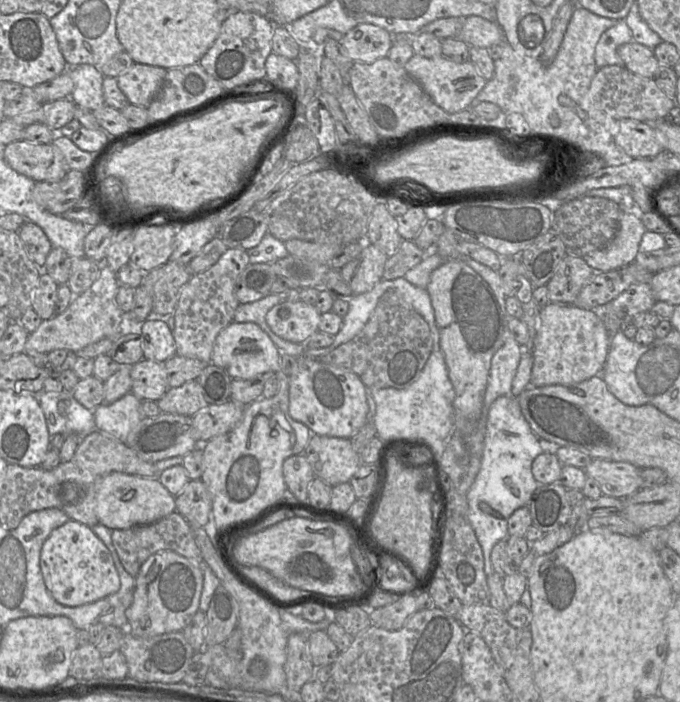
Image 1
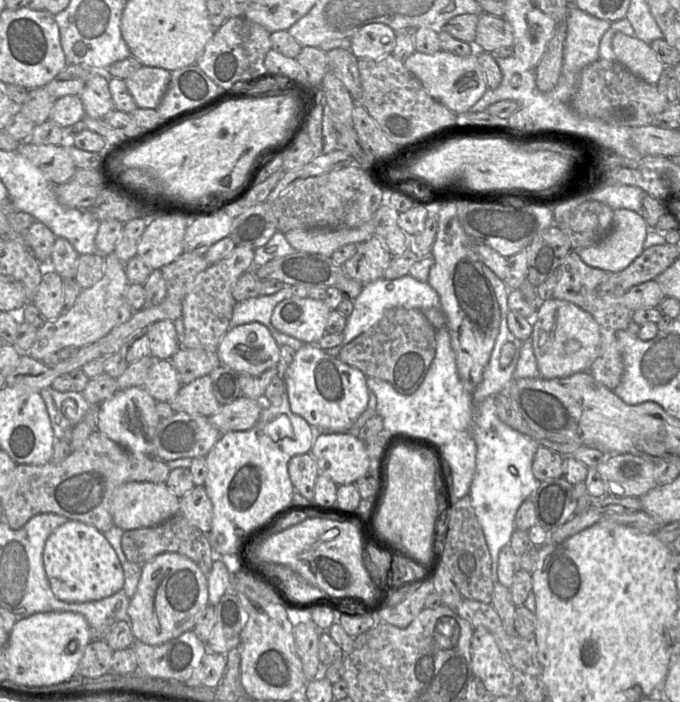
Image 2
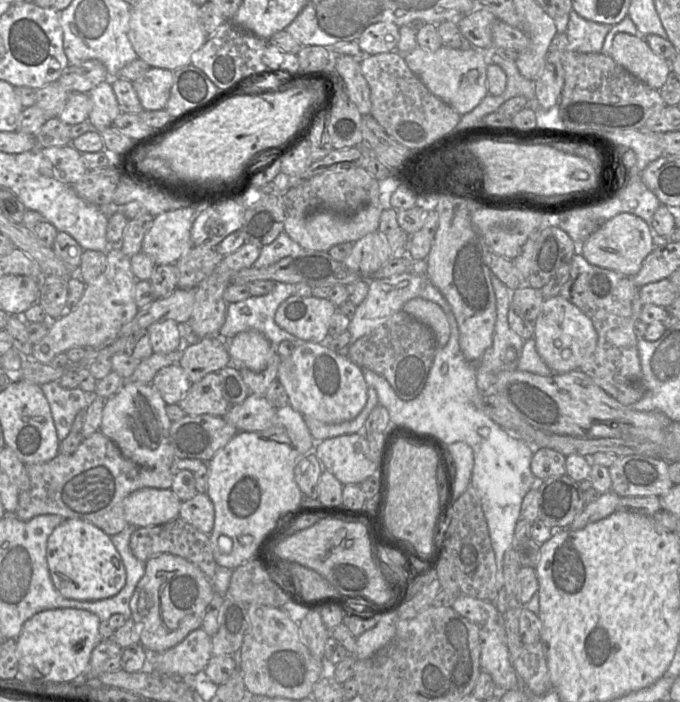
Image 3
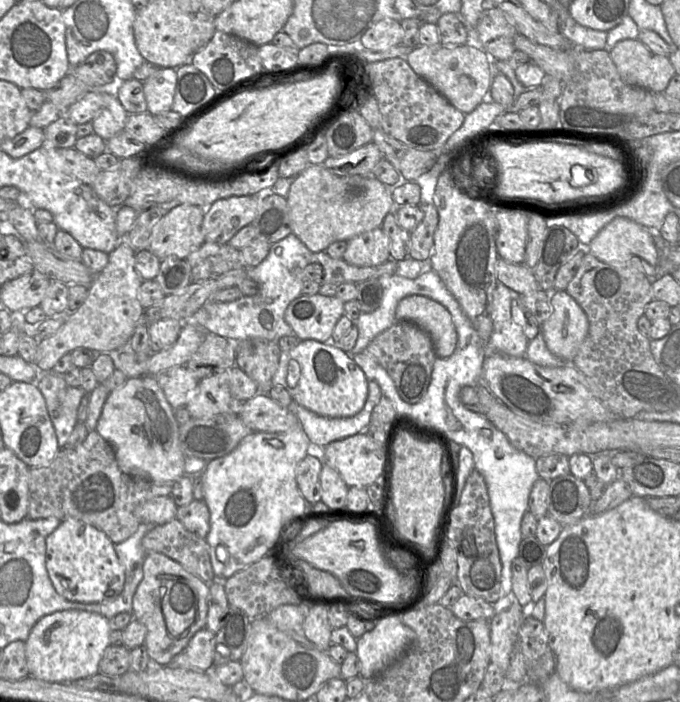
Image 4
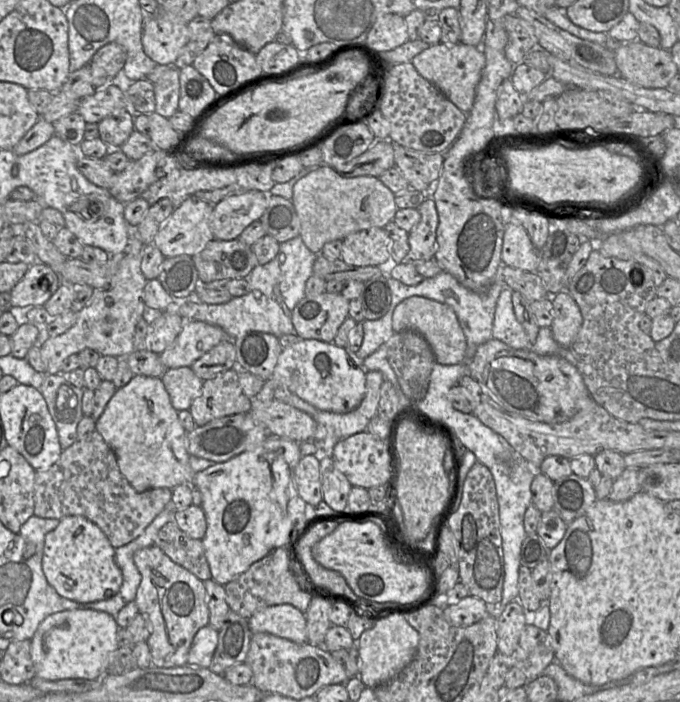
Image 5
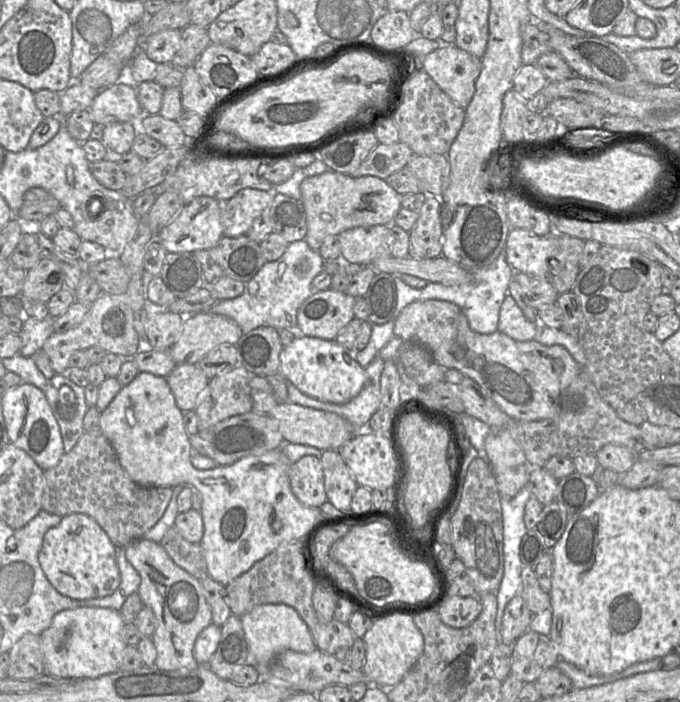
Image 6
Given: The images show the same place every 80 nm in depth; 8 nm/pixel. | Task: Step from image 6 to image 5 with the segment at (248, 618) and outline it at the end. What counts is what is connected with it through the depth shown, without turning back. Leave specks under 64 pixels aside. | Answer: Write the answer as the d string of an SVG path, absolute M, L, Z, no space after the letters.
M291 604L268 606L255 612L248 625L252 632L266 632L295 643L308 643L305 614Z

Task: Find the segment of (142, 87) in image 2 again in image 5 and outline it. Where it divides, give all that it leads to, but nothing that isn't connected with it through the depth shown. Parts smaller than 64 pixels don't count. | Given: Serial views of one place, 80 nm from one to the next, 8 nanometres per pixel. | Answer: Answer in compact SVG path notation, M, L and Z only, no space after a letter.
M171 67L159 81L154 83L155 112L169 119L178 111L180 82L179 68Z

